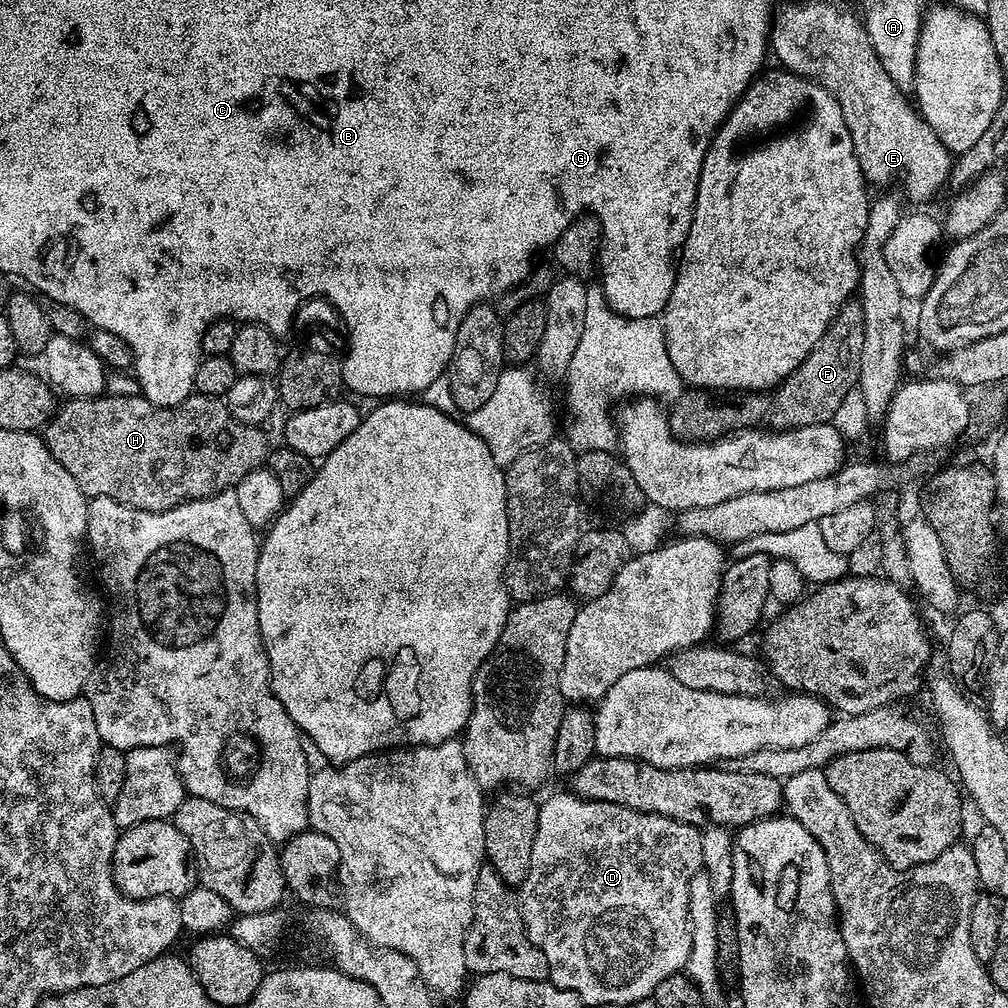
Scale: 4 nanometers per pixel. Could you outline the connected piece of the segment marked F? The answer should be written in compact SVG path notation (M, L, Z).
M858 302L840 307L840 312L830 322L826 334L810 350L810 354L775 389L771 397L772 408L767 423L776 430L818 426L835 421L844 399L853 395L860 382L862 342L864 341L864 315Z

